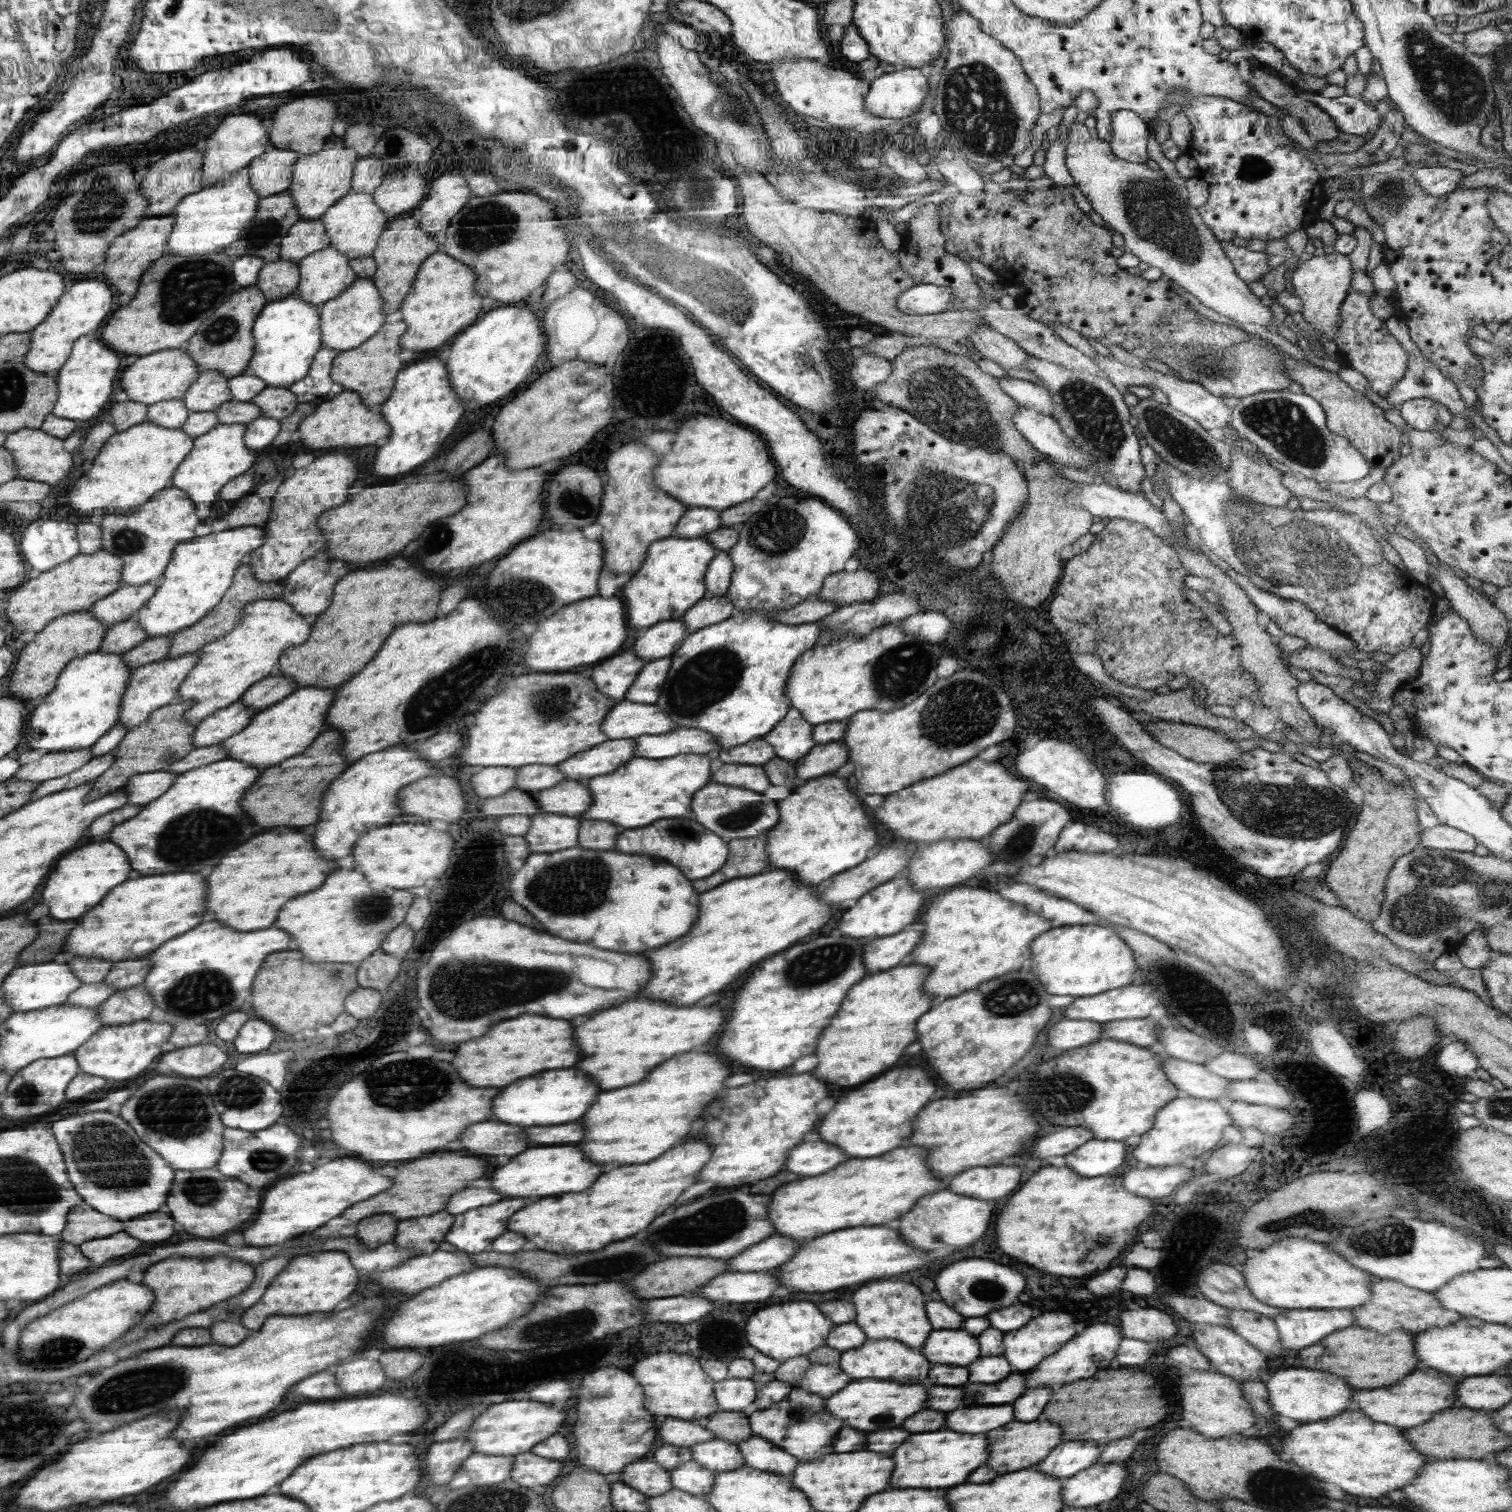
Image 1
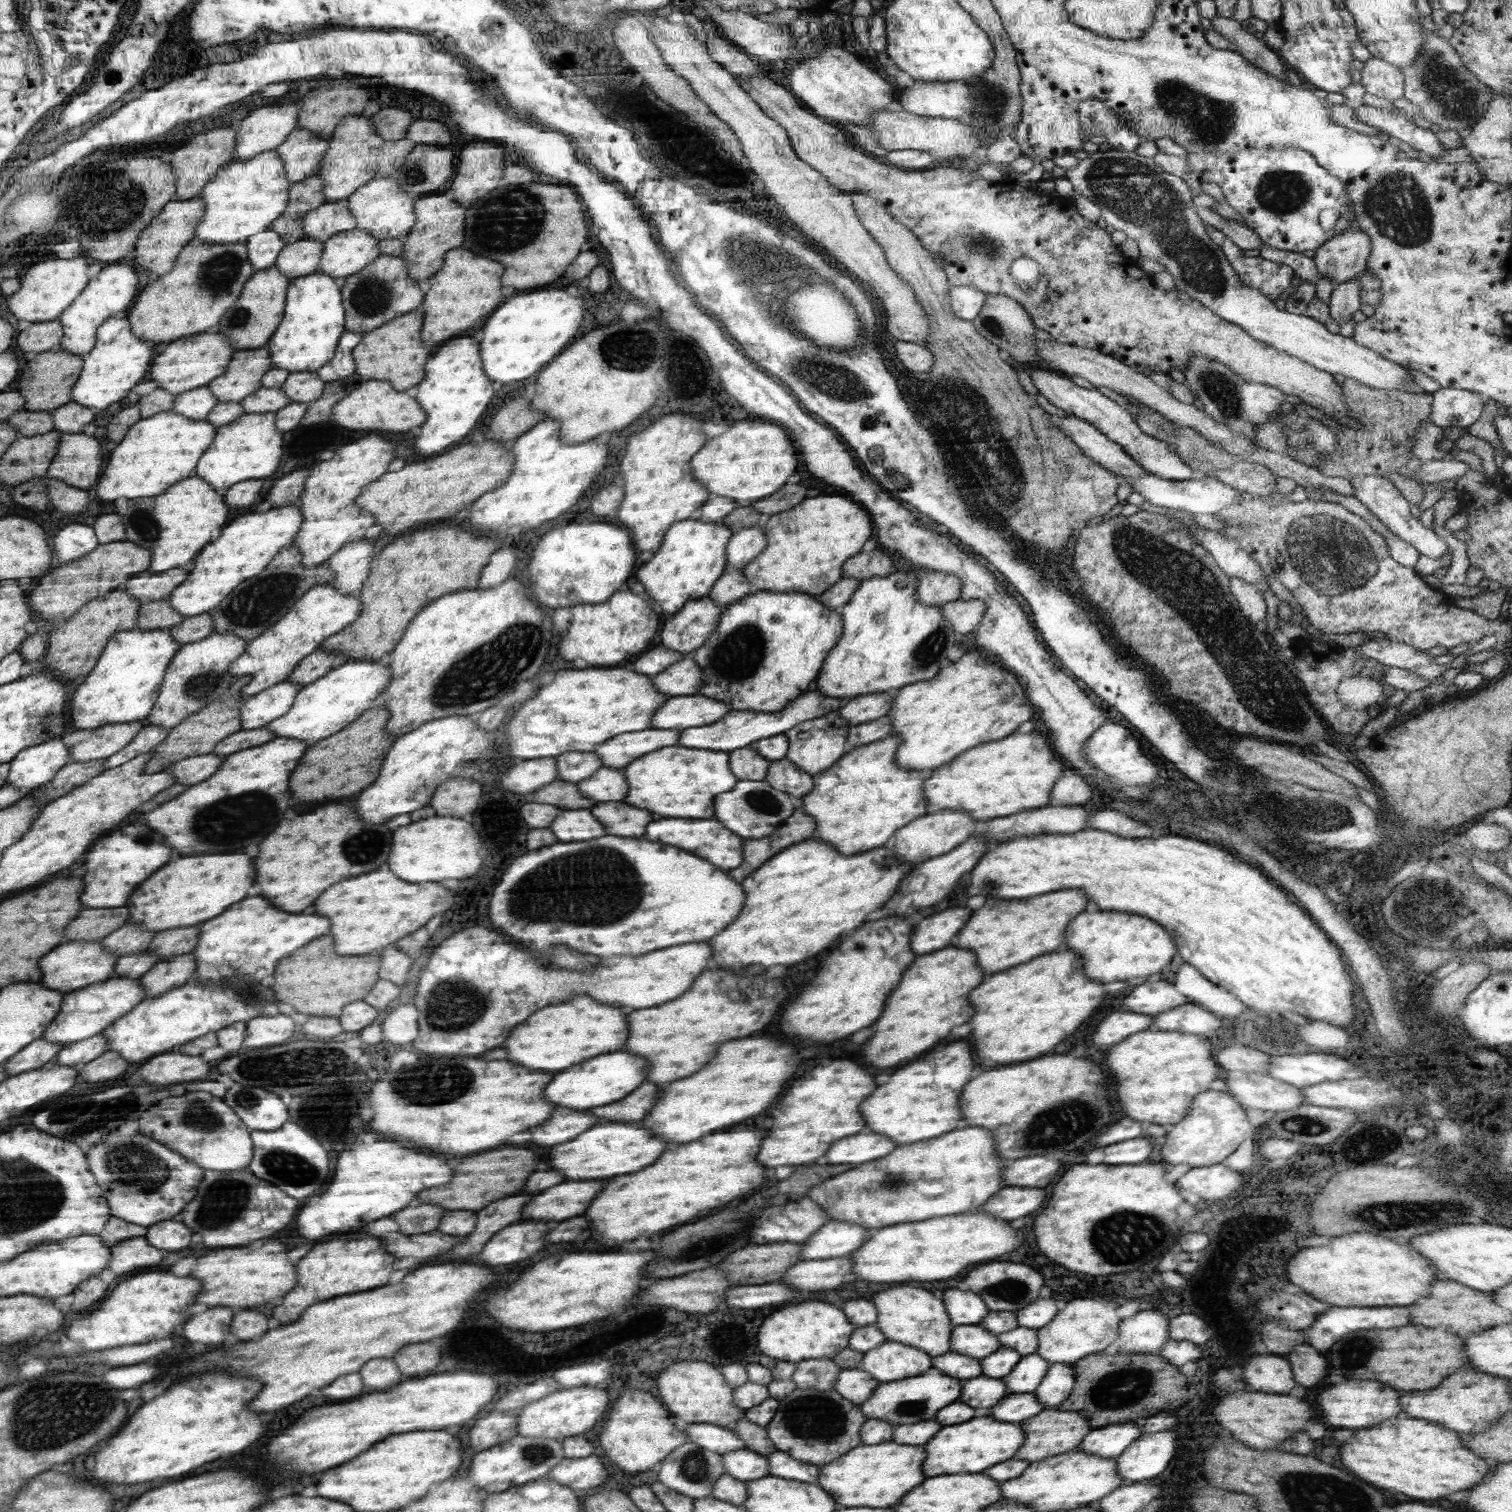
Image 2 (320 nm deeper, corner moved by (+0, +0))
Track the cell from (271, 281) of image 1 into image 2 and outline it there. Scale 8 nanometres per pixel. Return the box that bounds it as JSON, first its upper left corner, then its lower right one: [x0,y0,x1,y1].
[275,239,322,279]

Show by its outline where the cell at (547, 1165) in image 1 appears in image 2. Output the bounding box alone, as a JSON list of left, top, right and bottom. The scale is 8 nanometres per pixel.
[548,1122,668,1180]

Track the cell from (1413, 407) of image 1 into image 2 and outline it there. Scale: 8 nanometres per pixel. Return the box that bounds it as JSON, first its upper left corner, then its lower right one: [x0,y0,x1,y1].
[1430,387,1486,429]

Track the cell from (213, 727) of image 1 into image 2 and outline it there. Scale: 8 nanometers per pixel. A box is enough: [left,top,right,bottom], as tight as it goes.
[241,681,303,730]

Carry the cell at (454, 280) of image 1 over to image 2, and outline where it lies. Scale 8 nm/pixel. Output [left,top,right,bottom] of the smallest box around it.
[422,247,504,342]

